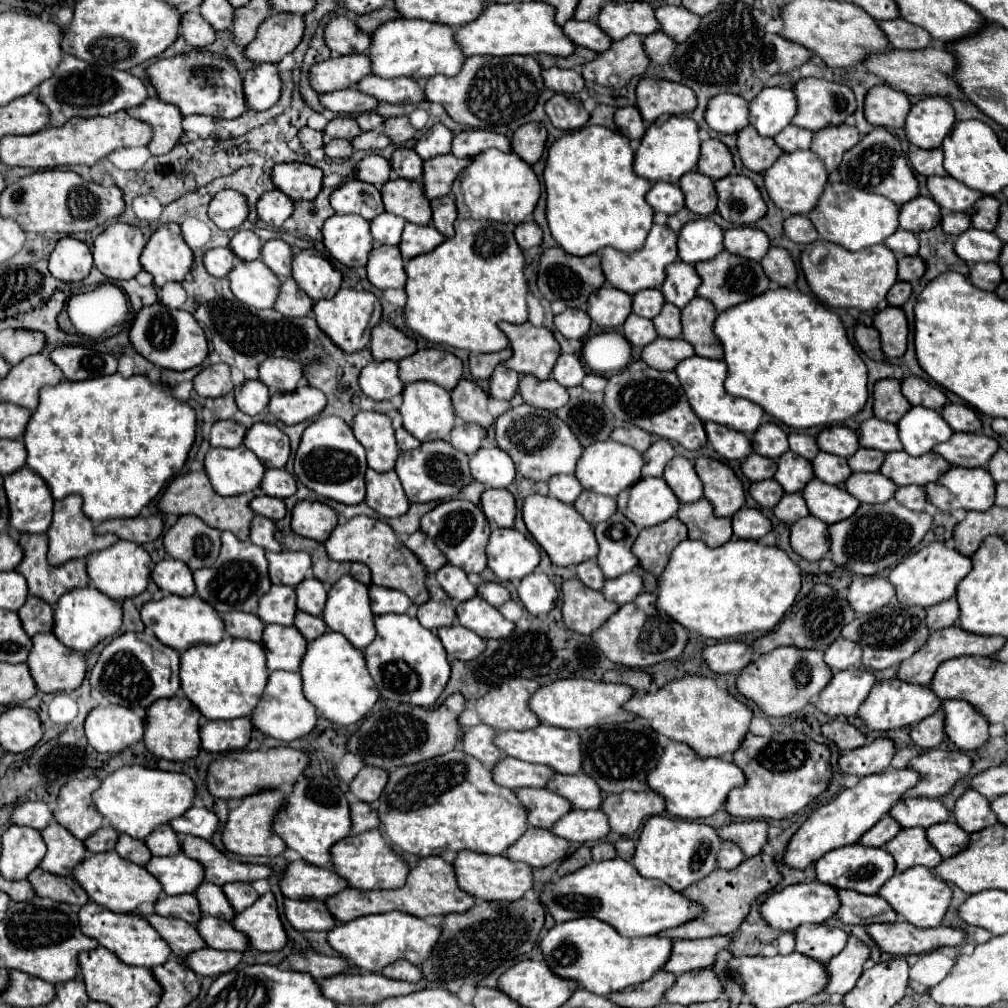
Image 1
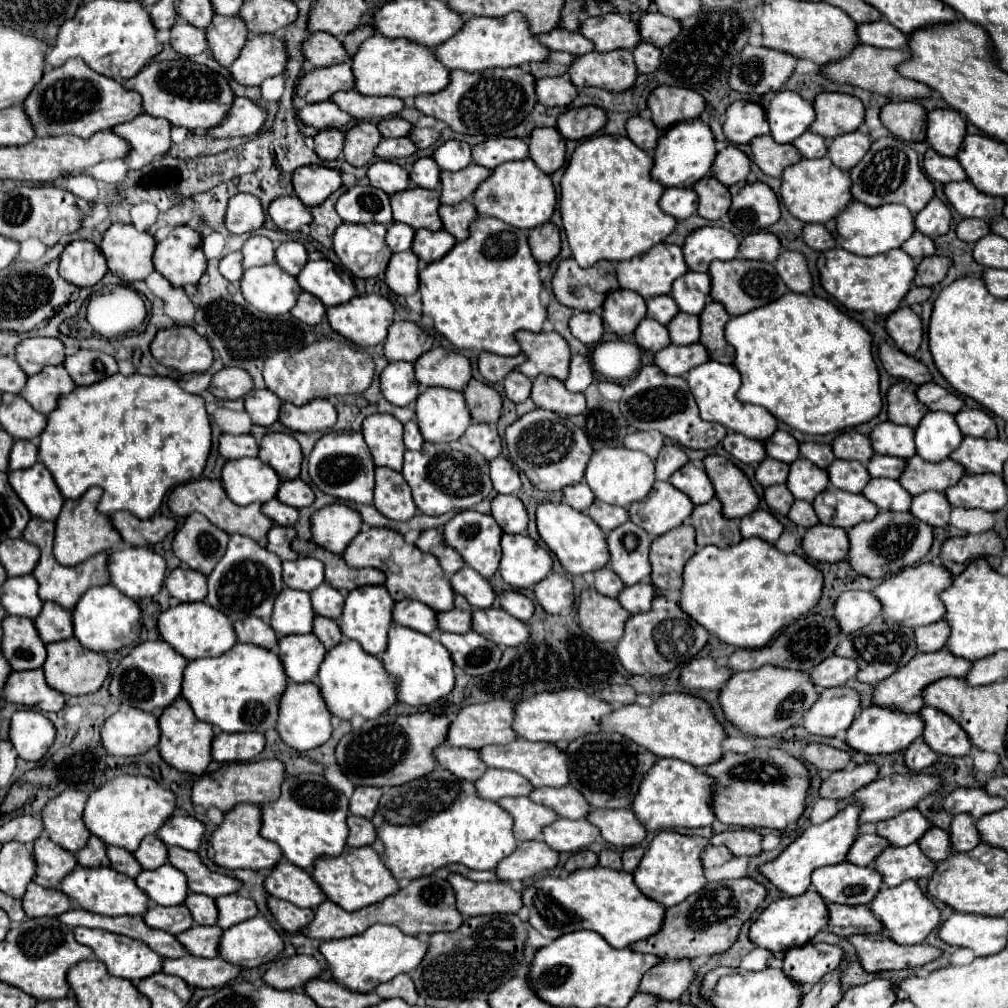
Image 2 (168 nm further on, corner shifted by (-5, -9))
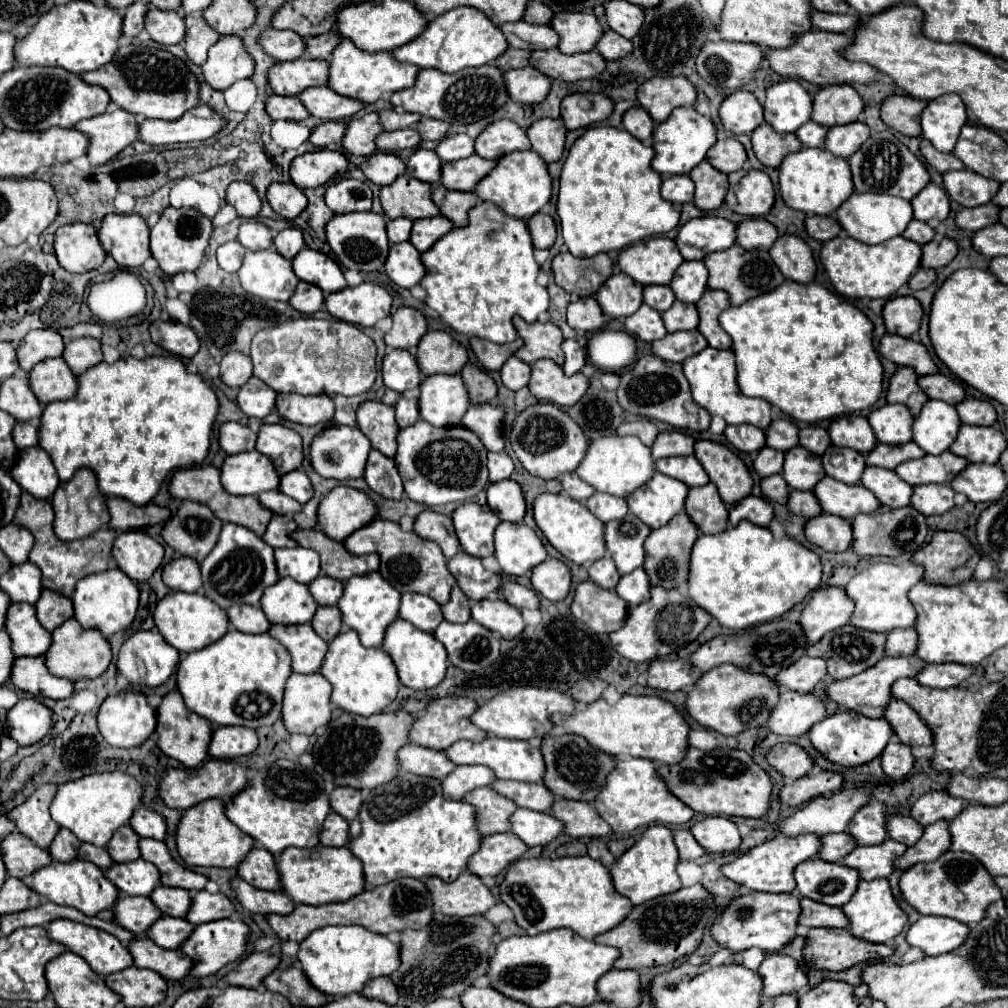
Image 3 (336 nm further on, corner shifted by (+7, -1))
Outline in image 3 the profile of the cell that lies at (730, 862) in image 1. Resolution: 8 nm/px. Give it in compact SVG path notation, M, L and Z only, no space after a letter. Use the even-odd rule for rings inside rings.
M689 830L675 832L675 842L677 842L677 848L679 848L681 860L697 860L697 858L705 856L705 848L701 848L697 844L697 840L693 838L693 834Z

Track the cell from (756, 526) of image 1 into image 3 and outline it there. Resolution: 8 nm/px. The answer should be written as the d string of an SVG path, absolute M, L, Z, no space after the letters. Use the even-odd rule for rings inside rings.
M747 496L745 500L733 504L729 508L729 522L731 526L737 526L741 520L749 520L755 526L767 528L769 522L773 520L773 508L767 500L757 498L757 496Z

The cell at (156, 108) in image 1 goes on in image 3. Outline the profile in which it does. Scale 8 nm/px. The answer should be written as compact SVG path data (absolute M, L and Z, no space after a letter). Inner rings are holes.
M115 110L111 114L101 114L95 118L87 118L77 122L77 130L89 136L87 158L91 164L107 164L121 150L131 146L139 134L139 124L131 112Z

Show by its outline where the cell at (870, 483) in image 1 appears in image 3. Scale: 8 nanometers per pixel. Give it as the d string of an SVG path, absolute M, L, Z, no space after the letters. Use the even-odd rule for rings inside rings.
M873 466L865 468L861 476L861 484L867 490L871 490L883 506L889 506L889 508L907 506L913 492L913 488L905 484L893 470L873 468Z

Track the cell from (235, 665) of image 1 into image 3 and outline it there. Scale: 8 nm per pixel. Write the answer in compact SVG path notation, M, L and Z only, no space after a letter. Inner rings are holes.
M231 630L215 644L203 650L195 650L193 654L187 654L187 658L177 668L177 686L179 686L179 692L183 694L187 708L205 716L211 724L259 728L259 726L271 726L277 718L281 718L283 688L289 674L291 674L289 654L271 636L267 634L249 636L237 630Z

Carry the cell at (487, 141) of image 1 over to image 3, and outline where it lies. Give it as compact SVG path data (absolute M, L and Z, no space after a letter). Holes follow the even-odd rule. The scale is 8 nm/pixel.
M497 120L491 122L475 140L475 154L487 160L499 160L501 156L515 152L515 150L527 150L531 144L527 140L525 130L521 130L511 120Z

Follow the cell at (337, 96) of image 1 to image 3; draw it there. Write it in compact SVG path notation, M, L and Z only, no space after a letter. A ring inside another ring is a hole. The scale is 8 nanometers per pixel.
M277 94L269 96L267 112L273 120L305 120L311 116L299 98L287 98Z

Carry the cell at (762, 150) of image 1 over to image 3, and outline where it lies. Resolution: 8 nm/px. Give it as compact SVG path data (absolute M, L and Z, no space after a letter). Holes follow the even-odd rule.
M765 122L751 134L751 144L759 162L771 168L779 168L787 154L801 150L801 142L795 134L777 134Z

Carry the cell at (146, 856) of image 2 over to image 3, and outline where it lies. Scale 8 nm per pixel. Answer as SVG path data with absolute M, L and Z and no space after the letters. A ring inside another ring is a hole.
M121 826L115 834L113 840L107 844L107 850L115 862L131 862L139 860L139 834L131 826Z

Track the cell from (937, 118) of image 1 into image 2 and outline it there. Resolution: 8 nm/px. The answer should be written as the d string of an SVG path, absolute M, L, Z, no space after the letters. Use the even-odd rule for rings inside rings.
M937 108L927 118L927 142L941 156L957 156L967 134L965 116L953 108Z

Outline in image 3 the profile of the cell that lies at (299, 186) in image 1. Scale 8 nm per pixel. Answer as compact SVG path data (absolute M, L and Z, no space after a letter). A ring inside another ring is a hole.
M331 150L301 154L291 162L291 180L301 190L323 186L335 174L343 172L347 172L347 158L341 152Z

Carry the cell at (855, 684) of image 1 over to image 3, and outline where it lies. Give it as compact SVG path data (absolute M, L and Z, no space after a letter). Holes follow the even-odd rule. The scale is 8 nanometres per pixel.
M785 690L781 692L781 700L773 710L773 716L769 716L767 728L781 736L803 736L825 716L825 702L819 696L811 692L799 694Z

